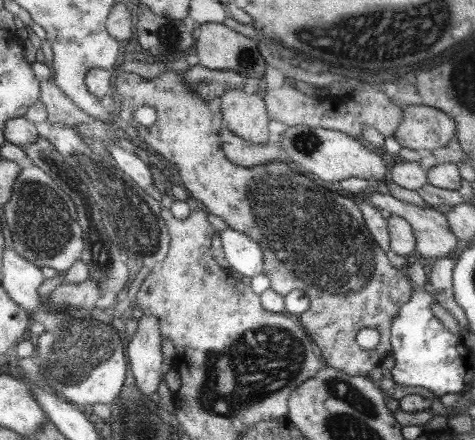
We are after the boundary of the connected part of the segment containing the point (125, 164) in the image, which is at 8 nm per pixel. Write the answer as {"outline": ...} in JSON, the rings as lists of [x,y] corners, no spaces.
{"outline":[[[115,143],[106,145],[106,148],[110,151],[111,157],[115,159],[115,165],[123,173],[129,175],[141,188],[147,189],[154,184],[149,170],[150,166],[142,161],[137,154],[133,154]]]}

